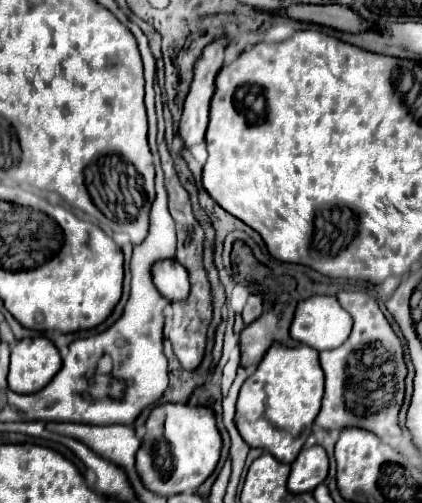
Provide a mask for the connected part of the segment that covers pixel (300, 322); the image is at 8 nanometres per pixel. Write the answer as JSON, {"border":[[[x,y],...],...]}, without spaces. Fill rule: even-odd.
{"border":[[[311,296],[297,304],[291,338],[319,352],[333,350],[347,340],[351,326],[349,312],[341,308],[335,296]]]}

